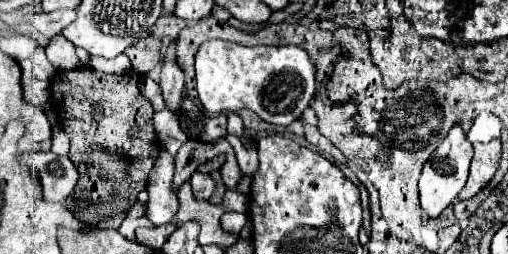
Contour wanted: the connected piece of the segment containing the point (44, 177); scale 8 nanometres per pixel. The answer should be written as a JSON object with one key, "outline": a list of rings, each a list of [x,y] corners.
{"outline":[[[30,152],[22,160],[34,170],[42,184],[42,198],[46,202],[62,202],[74,192],[80,178],[78,168],[68,156],[56,156],[52,152]]]}

